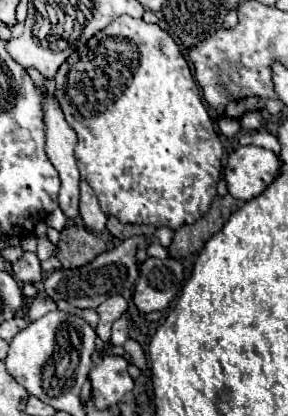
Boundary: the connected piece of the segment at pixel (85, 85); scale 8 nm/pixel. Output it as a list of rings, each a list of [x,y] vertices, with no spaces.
[[[119,16],[107,28],[103,28],[99,34],[95,34],[85,46],[77,48],[63,62],[63,66],[55,74],[55,82],[57,82],[55,96],[63,108],[65,120],[71,124],[71,128],[77,132],[77,138],[79,138],[77,148],[75,148],[75,158],[77,158],[81,178],[93,188],[105,214],[115,216],[123,224],[151,224],[155,228],[167,226],[171,230],[177,230],[179,226],[185,226],[185,224],[193,224],[203,214],[207,214],[213,198],[217,196],[217,182],[221,178],[221,168],[223,168],[223,164],[221,164],[223,146],[221,146],[221,140],[219,140],[219,136],[213,128],[213,122],[205,110],[205,104],[201,100],[201,90],[199,90],[197,80],[193,78],[189,62],[183,56],[183,52],[179,50],[179,46],[175,44],[175,40],[165,30],[161,30],[157,24],[143,22],[141,18]]]

